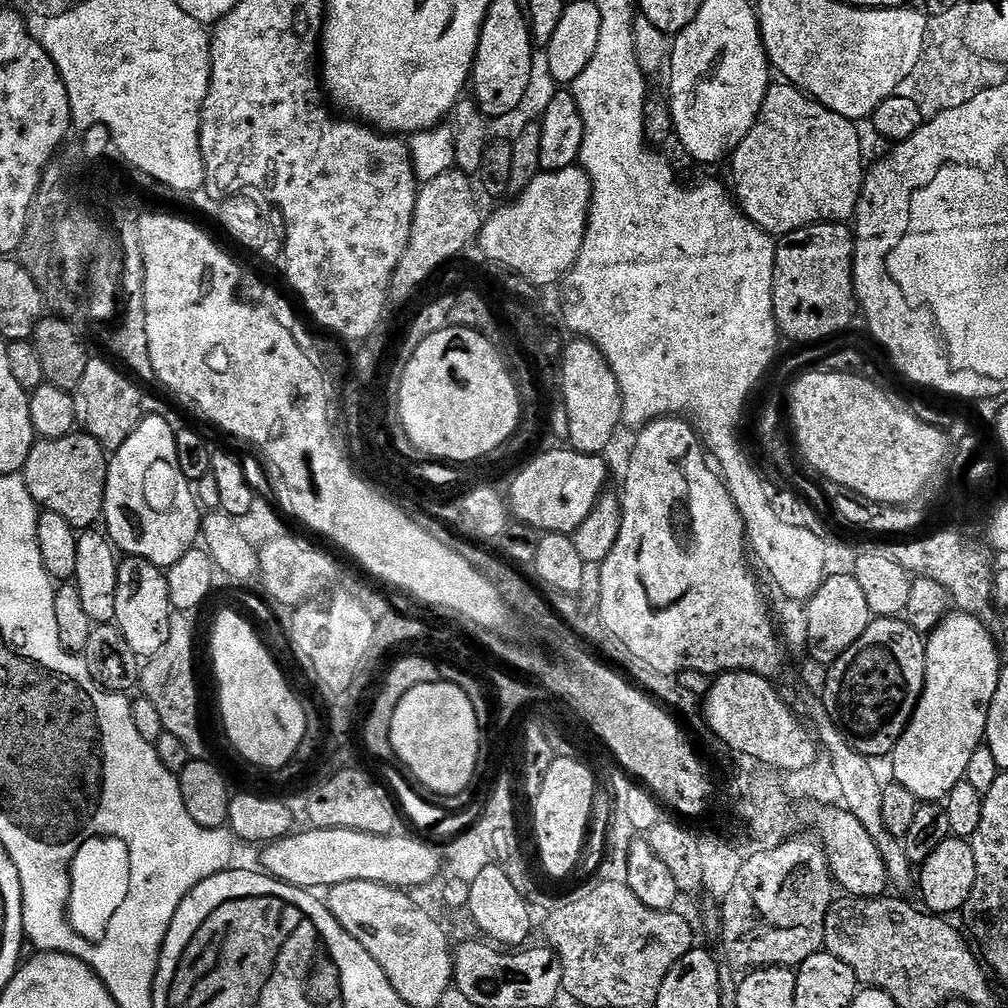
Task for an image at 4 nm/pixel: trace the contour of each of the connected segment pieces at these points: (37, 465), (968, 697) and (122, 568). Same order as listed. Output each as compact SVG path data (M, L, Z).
M76 435L37 439L28 455L28 462L22 469L24 485L36 499L37 505L57 512L57 517L63 518L73 526L79 526L87 518L88 507L91 504L103 505L104 483L108 480L110 459L109 453L104 453L103 446L99 444L101 441L95 435Z
M952 610L948 615L941 620L940 625L927 637L926 651L924 654L924 661L926 662L926 670L924 671L924 689L920 695L920 700L916 704L916 708L912 711L912 717L908 719L908 724L904 728L904 732L896 742L896 747L890 753L892 759L892 772L895 783L900 784L910 795L914 796L920 802L940 802L947 797L949 792L954 790L954 786L969 775L968 767L972 764L972 759L976 756L976 751L982 748L986 740L986 733L988 730L988 708L992 705L994 694L998 690L998 682L1000 681L1000 669L1002 661L1000 661L1000 652L996 649L998 647L998 640L995 635L988 633L986 625L980 621L979 615L973 614L965 610Z
M128 556L125 561L118 568L115 623L136 655L149 658L156 651L162 650L170 638L174 623L171 590L168 588L167 575L156 565L141 556Z

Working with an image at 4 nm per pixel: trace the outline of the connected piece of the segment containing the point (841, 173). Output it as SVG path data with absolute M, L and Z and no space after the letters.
M779 83L769 87L759 118L730 156L732 172L740 187L738 200L742 211L769 234L787 234L817 222L847 221L856 211L866 179L866 163L860 149L860 136L856 133L857 125L830 111L791 83Z

